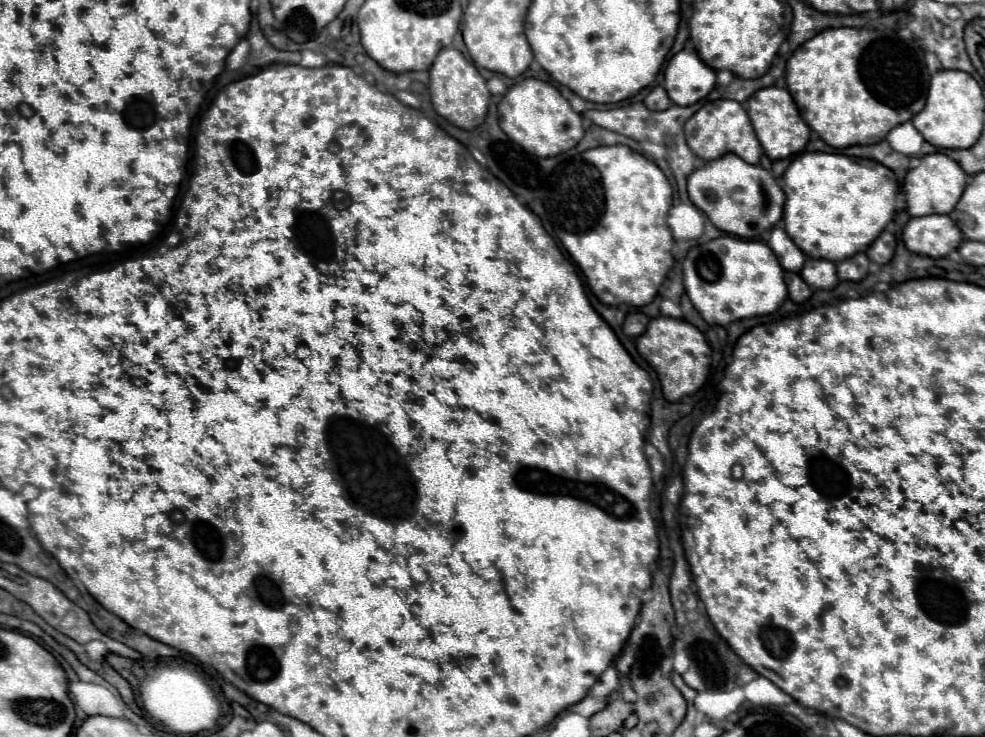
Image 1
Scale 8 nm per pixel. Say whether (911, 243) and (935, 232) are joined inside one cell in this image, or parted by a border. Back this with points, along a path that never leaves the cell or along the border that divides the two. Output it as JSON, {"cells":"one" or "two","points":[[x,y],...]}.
{"cells":"one","points":[[924,243],[932,235]]}

